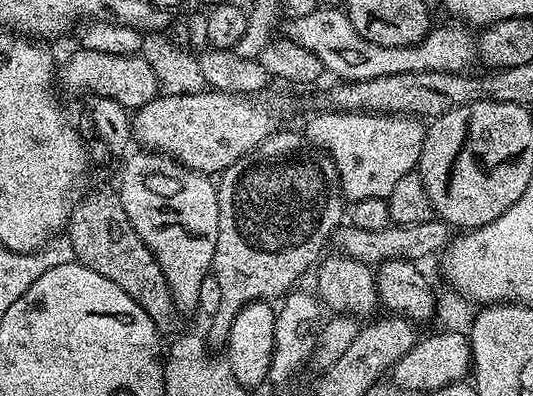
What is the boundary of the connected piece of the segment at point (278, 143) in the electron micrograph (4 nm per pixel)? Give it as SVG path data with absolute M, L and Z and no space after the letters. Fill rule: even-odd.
M280 129L276 131L275 134L270 135L265 141L261 141L261 145L257 145L245 157L233 161L233 165L226 167L218 176L217 245L215 246L215 256L211 262L211 269L213 272L213 283L215 279L215 287L219 290L219 304L215 307L215 316L212 317L211 324L208 325L207 331L205 330L206 342L210 344L212 348L222 348L224 344L226 344L227 338L229 337L229 329L233 325L233 317L237 317L237 313L241 313L241 309L245 305L260 301L275 301L280 297L286 296L288 292L298 284L295 282L297 282L307 270L310 272L312 268L318 264L321 256L324 254L323 246L325 246L326 243L330 244L332 242L335 228L344 222L345 209L343 213L343 203L345 204L345 196L343 186L339 183L339 170L337 169L337 165L328 157L326 151L321 151L318 147L312 145L300 132L299 136L297 132L287 130L288 129Z

